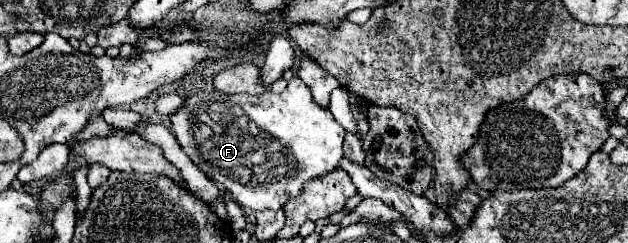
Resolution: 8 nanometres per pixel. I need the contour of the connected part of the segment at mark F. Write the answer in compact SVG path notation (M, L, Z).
M294 76L282 94L274 94L266 90L256 100L248 94L222 94L222 92L206 92L200 90L188 98L180 110L170 114L170 124L176 140L180 142L182 150L188 158L214 182L222 184L224 190L232 194L232 198L250 210L264 210L264 208L282 208L284 202L294 194L300 194L304 182L332 172L338 168L342 154L342 140L346 130L334 120L330 110L316 106L308 86Z

